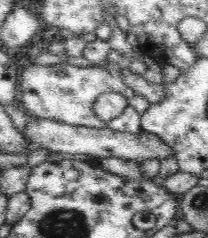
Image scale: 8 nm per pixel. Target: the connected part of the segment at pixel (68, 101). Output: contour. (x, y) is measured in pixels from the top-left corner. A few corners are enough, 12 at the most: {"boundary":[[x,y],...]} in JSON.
{"boundary":[[31,64],[20,77],[25,113],[68,125],[140,133],[129,104],[107,122],[94,101],[134,91],[106,66]]}

